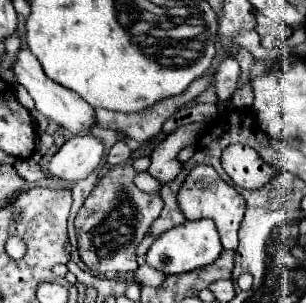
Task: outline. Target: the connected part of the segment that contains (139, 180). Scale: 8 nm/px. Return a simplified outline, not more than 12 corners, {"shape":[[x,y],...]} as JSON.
{"shape":[[140,172],[134,178],[134,184],[142,192],[160,190],[160,182],[148,172]]}

